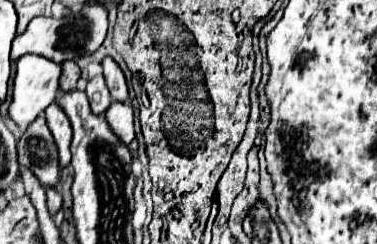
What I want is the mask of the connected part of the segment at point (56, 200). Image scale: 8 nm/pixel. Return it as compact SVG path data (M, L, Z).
M48 188L46 190L46 196L48 196L48 210L54 216L56 210L62 206L62 194L60 194L58 188Z

